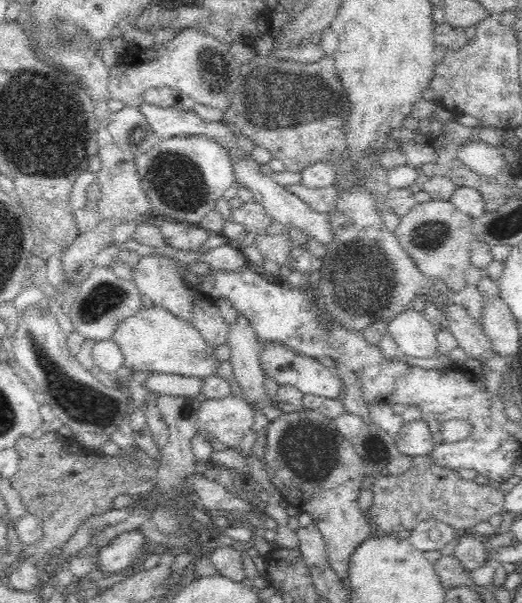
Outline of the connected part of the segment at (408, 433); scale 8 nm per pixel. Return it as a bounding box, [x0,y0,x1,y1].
[395,419,434,457]

